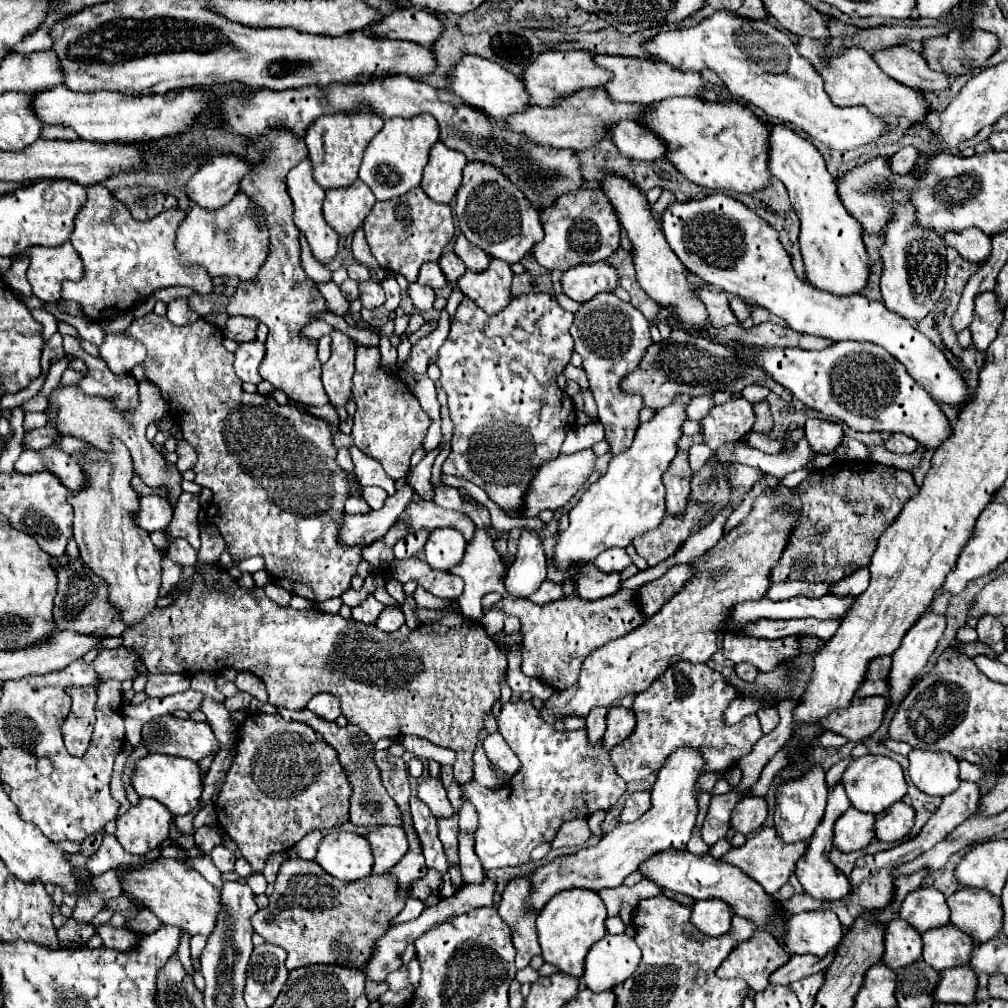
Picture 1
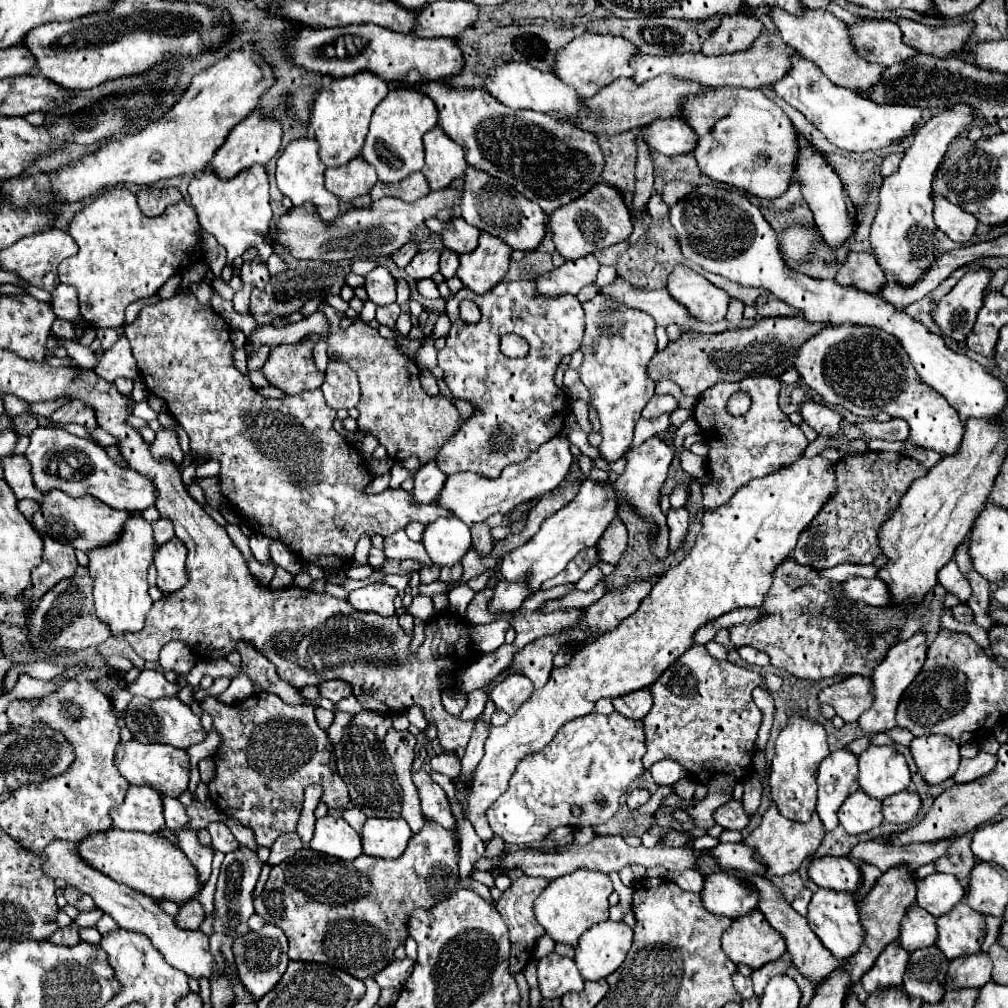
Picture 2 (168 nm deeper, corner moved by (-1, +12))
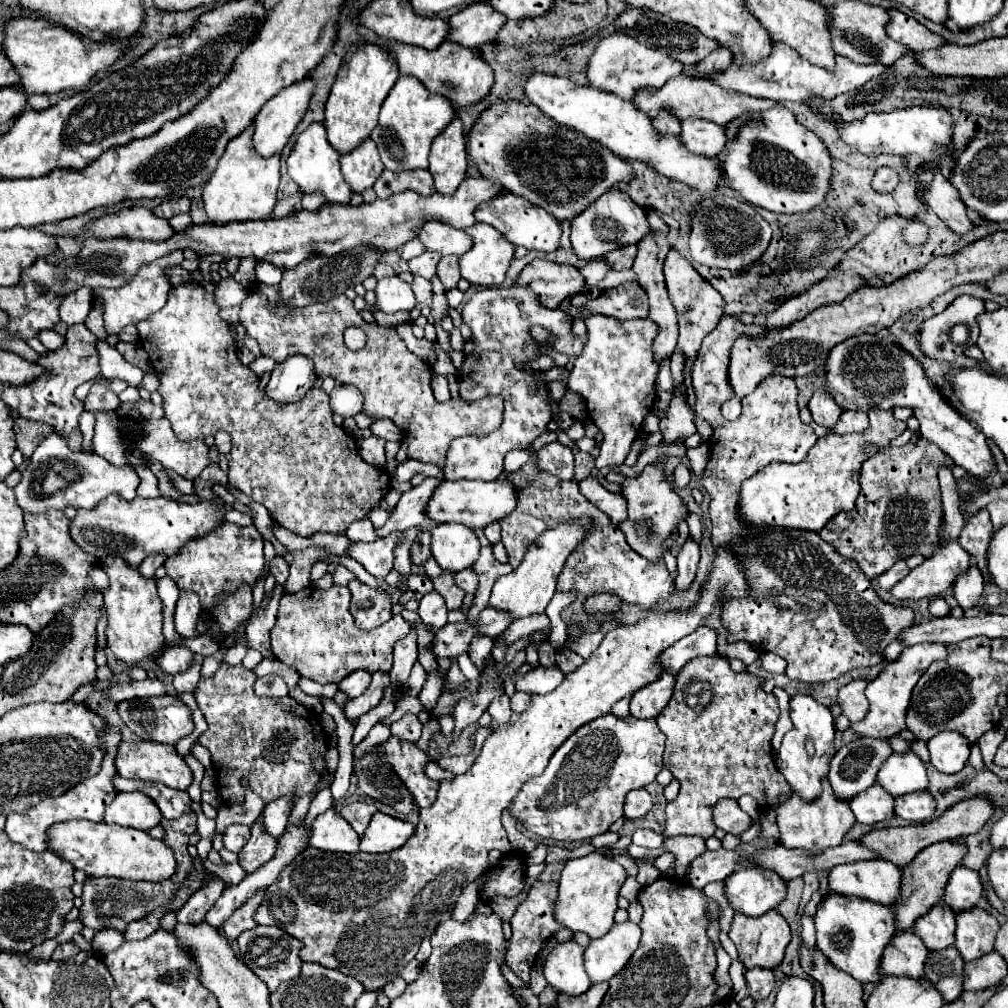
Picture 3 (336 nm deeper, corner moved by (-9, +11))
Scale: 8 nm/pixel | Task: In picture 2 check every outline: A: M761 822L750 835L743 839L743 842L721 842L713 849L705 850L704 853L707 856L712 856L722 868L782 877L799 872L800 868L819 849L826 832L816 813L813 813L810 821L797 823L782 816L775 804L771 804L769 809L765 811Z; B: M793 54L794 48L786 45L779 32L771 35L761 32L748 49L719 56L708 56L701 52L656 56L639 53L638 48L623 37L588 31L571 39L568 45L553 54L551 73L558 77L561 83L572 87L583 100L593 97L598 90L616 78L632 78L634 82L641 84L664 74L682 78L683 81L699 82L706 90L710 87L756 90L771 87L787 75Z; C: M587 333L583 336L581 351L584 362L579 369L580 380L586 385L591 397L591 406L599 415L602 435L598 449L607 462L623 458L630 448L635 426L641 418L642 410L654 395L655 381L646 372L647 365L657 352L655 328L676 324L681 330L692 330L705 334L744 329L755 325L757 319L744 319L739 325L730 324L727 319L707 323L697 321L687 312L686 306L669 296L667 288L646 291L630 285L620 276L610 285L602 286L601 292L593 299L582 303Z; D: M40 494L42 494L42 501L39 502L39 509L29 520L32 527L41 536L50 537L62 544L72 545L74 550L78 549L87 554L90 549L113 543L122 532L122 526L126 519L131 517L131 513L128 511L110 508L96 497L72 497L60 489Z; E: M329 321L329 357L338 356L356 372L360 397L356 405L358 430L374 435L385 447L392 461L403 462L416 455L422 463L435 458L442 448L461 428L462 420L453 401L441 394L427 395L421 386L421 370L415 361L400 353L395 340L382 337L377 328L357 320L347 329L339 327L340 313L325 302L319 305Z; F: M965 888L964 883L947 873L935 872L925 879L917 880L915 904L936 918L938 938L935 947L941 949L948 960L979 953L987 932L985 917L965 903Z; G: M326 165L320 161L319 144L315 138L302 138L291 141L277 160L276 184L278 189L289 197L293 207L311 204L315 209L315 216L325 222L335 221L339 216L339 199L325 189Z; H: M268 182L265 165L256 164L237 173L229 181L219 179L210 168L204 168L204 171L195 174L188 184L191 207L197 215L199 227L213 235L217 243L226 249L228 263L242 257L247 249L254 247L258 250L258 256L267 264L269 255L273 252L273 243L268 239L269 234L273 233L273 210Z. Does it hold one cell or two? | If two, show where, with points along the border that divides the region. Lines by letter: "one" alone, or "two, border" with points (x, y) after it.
A: two, border (743, 841), (752, 851), (752, 855), (765, 868), (768, 875)
B: two, border (638, 52), (628, 61), (629, 67), (632, 70), (632, 77)
C: two, border (601, 292), (628, 307), (646, 312), (653, 319), (656, 326)
D: one
E: one
F: two, border (963, 900), (960, 900), (948, 912), (936, 918)
G: one
H: one

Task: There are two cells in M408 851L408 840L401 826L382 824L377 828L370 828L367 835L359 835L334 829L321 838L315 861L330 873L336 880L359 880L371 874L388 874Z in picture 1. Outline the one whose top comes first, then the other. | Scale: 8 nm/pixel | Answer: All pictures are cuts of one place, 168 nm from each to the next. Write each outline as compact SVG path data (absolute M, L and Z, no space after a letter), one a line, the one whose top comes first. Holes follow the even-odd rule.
M382 824L370 828L364 837L369 841L373 856L372 874L388 874L408 851L407 836L401 826Z
M334 829L321 838L314 859L336 880L359 880L372 874L373 856L367 838Z

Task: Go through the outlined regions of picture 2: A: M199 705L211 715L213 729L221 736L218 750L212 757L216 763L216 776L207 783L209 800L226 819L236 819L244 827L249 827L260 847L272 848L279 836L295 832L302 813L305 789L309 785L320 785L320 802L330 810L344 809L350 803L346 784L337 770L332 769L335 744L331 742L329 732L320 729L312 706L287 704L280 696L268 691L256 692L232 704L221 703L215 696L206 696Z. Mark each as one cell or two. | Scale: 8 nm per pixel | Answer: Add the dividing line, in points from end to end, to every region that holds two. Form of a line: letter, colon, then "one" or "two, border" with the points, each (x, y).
A: one

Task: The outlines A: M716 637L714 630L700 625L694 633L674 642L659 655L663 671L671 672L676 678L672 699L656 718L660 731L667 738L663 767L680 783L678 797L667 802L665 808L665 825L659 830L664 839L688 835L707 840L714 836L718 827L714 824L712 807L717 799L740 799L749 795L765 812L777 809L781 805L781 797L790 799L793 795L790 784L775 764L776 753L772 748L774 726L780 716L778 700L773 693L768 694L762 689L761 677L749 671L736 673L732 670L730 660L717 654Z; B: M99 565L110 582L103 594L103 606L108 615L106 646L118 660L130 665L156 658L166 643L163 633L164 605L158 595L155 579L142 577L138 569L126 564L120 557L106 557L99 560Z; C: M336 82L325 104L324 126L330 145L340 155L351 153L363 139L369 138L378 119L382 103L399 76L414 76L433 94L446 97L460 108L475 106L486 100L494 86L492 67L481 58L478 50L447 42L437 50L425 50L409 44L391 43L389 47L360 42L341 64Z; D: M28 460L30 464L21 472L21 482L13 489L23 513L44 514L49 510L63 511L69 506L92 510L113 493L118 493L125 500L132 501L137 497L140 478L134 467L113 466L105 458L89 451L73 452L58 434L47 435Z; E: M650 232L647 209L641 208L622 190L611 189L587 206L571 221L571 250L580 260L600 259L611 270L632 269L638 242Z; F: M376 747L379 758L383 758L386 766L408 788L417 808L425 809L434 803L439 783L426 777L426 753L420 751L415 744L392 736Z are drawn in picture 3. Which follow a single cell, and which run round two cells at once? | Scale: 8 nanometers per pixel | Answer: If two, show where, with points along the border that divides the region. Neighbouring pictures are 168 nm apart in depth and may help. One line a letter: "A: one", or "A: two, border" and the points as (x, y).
A: two, border (716, 652), (714, 655), (701, 655), (690, 659), (675, 675)
B: one
C: two, border (387, 47), (395, 61), (401, 74)
D: one
E: two, border (636, 245), (631, 243), (612, 249), (604, 253), (600, 258)
F: one

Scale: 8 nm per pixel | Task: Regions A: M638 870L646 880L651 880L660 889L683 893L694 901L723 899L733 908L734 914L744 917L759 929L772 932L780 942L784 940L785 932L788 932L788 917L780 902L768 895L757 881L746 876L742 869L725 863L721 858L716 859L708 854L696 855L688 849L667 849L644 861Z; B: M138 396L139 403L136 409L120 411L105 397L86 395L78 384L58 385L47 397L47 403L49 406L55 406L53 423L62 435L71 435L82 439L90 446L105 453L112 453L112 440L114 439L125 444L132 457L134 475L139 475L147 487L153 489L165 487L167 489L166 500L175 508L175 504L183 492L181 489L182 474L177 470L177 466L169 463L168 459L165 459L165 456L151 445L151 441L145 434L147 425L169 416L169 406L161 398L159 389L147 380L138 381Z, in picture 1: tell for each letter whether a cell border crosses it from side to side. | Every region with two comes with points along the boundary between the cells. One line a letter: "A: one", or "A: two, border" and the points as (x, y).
A: one
B: one

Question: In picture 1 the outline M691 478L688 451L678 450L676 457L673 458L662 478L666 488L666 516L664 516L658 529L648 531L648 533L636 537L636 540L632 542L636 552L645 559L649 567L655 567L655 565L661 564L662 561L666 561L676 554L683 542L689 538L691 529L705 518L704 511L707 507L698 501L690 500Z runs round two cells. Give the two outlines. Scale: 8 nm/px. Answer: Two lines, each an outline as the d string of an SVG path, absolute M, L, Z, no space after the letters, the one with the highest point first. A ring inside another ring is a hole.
M678 450L662 481L666 488L666 516L680 516L688 508L690 501L691 468L688 451Z
M690 500L684 514L664 516L658 529L648 531L632 542L636 552L645 559L649 567L670 559L689 538L691 529L705 518L706 508L698 501Z

